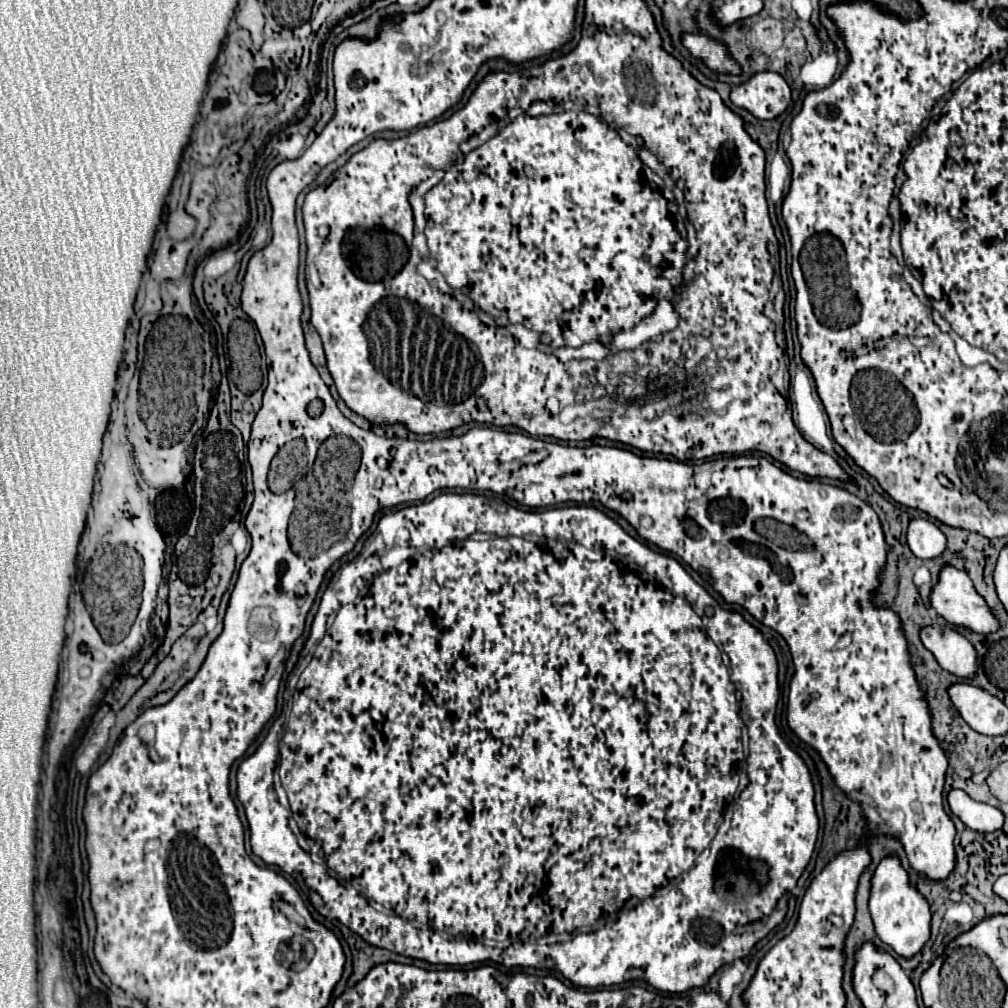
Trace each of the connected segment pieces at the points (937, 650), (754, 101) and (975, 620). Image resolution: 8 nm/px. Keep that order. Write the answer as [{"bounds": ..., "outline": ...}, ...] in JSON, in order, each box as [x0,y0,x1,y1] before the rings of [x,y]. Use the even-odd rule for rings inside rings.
[{"bounds":[921,627,977,677],"outline":[[[923,627],[921,643],[933,653],[937,663],[957,677],[973,677],[977,671],[977,653],[973,645],[951,627]]]},{"bounds":[731,71,791,119],"outline":[[[757,71],[745,83],[731,89],[731,101],[759,119],[775,119],[787,109],[791,89],[779,73]]]},{"bounds":[929,565,999,633],"outline":[[[945,565],[941,569],[939,579],[931,589],[929,601],[931,601],[931,607],[937,611],[937,615],[941,615],[945,621],[949,621],[955,627],[967,627],[967,629],[971,629],[975,633],[991,633],[991,631],[999,629],[997,619],[991,615],[985,599],[975,591],[969,575],[965,571],[955,569],[955,567]]]}]

